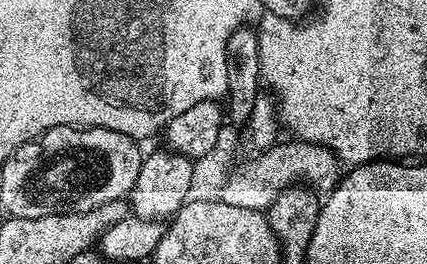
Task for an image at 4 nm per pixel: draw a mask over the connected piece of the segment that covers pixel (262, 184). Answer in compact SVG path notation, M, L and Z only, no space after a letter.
M290 139L288 143L275 142L268 150L246 163L248 164L235 166L226 176L220 201L258 212L269 210L275 199L291 185L305 183L317 192L328 195L342 178L342 165L333 150L326 145L297 139Z

